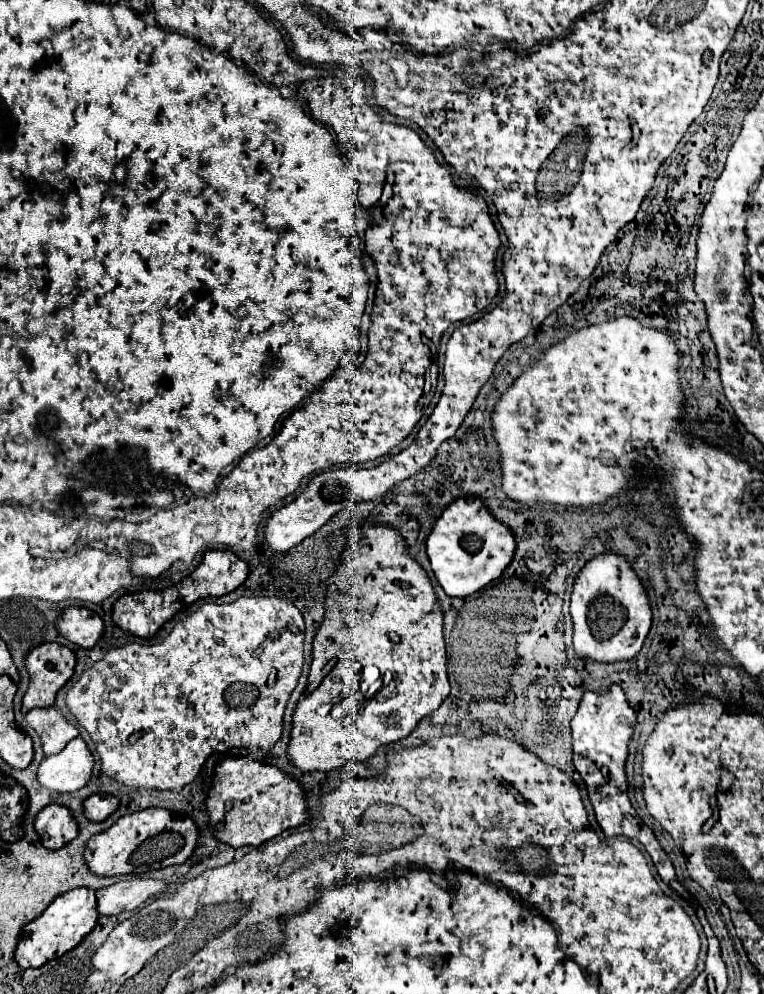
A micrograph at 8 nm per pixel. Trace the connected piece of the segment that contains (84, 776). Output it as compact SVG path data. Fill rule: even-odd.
M78 736L66 744L60 754L46 756L38 770L38 782L54 792L76 792L84 788L92 776L94 758L86 748L86 742Z

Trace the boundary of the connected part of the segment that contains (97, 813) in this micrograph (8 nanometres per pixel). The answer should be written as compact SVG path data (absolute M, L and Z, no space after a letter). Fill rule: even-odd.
M92 794L84 800L84 816L92 822L102 822L118 808L118 804L120 802L110 794Z

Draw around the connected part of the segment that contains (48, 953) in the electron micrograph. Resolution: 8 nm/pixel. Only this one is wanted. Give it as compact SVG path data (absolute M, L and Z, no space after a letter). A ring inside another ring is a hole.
M76 888L72 892L58 896L38 918L34 918L32 922L28 922L22 928L20 940L18 940L16 950L14 950L16 964L24 970L26 968L40 968L48 960L60 958L62 954L66 954L74 946L78 946L80 940L92 930L92 926L96 926L98 914L94 910L96 908L94 900L96 900L94 892L84 890L84 888Z

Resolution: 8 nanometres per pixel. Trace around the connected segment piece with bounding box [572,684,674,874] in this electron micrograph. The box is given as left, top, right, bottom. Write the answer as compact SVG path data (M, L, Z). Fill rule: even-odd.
M612 684L606 694L596 694L586 690L576 716L572 718L572 746L574 746L574 766L582 776L596 820L604 832L604 836L626 836L644 844L646 852L650 854L658 874L674 874L674 866L668 860L666 852L658 844L654 832L642 824L640 816L632 808L628 800L628 784L626 784L626 756L628 756L628 742L632 736L632 728L636 724L636 714L632 706L626 702L626 696L618 684Z

